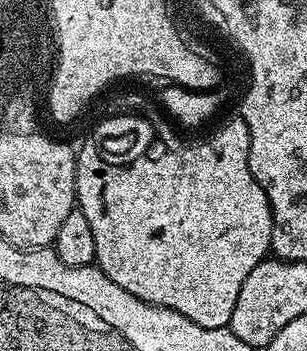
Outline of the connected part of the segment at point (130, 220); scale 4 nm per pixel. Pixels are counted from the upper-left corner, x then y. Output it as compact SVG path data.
M234 115L231 121L226 121L211 137L198 141L195 145L186 145L183 149L174 149L171 153L162 153L159 157L147 155L136 159L127 165L113 165L104 160L104 155L96 147L96 139L90 135L86 142L76 153L76 179L74 180L74 192L76 194L77 208L82 210L84 219L92 227L92 240L96 242L96 255L94 256L98 268L112 279L119 287L124 287L128 295L136 295L149 305L168 307L184 319L192 319L200 327L209 329L224 329L229 326L232 319L232 311L236 308L236 299L240 296L240 287L244 287L244 279L252 275L252 267L256 267L261 261L267 260L270 253L270 240L272 239L272 211L268 195L256 183L256 179L250 170L250 132L248 123L240 115Z

